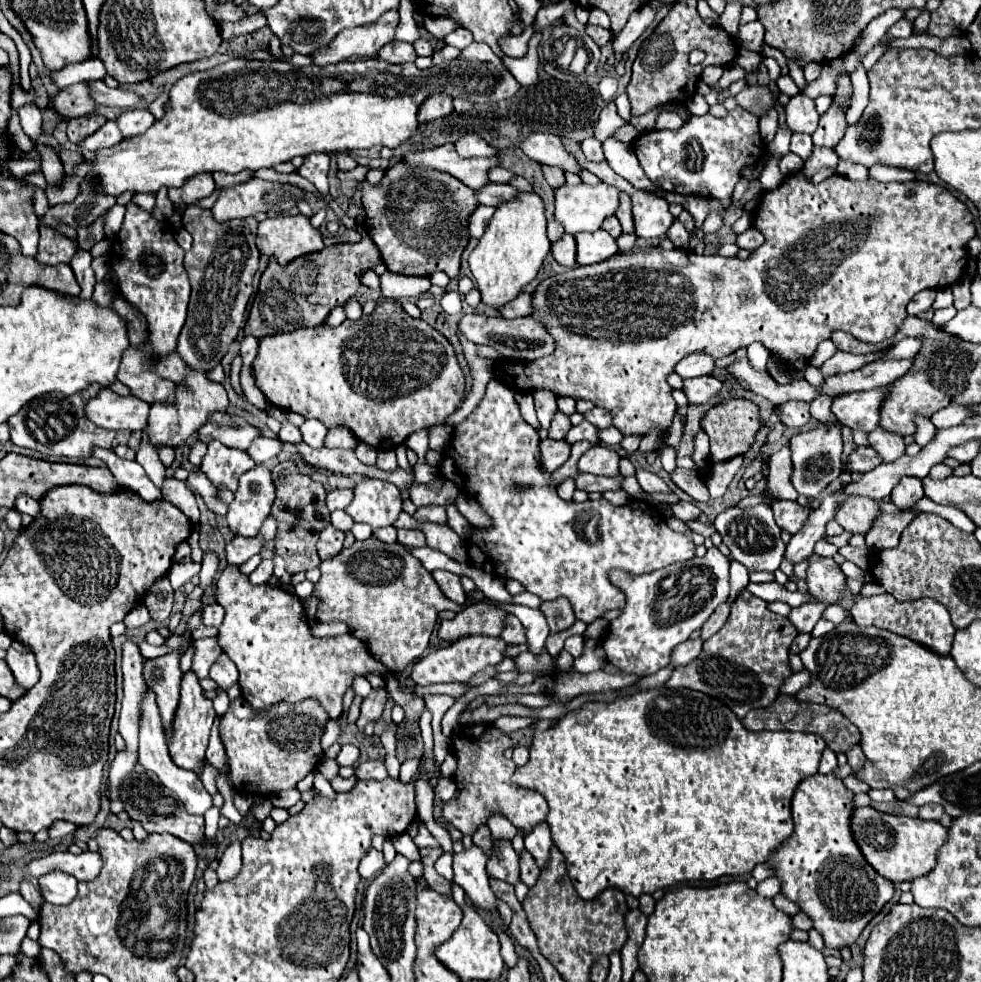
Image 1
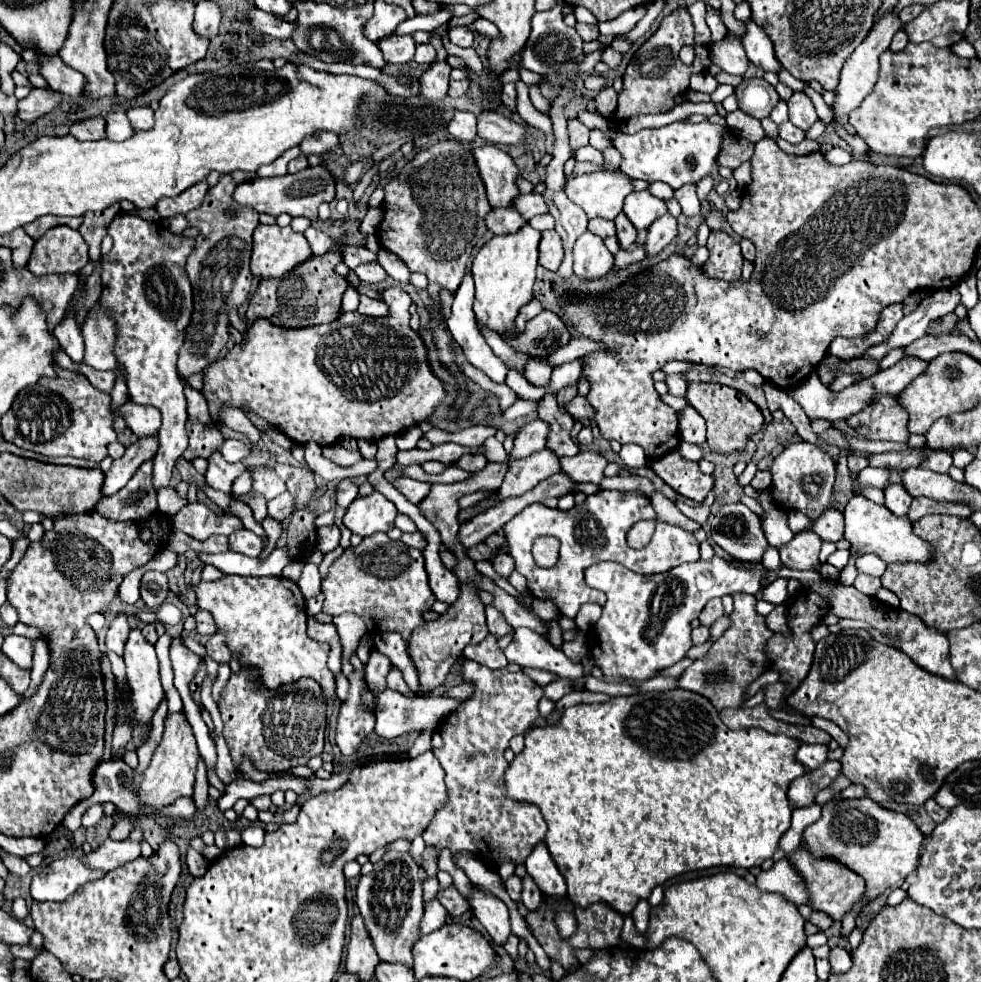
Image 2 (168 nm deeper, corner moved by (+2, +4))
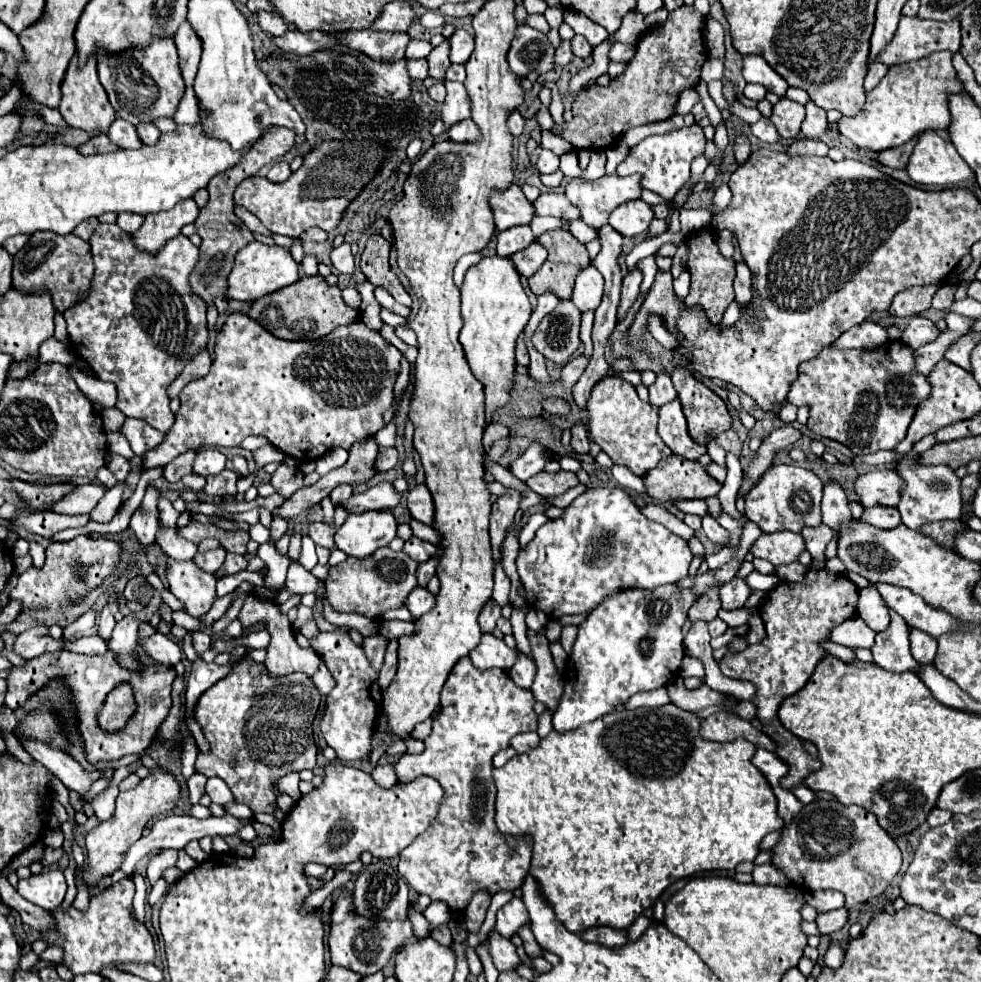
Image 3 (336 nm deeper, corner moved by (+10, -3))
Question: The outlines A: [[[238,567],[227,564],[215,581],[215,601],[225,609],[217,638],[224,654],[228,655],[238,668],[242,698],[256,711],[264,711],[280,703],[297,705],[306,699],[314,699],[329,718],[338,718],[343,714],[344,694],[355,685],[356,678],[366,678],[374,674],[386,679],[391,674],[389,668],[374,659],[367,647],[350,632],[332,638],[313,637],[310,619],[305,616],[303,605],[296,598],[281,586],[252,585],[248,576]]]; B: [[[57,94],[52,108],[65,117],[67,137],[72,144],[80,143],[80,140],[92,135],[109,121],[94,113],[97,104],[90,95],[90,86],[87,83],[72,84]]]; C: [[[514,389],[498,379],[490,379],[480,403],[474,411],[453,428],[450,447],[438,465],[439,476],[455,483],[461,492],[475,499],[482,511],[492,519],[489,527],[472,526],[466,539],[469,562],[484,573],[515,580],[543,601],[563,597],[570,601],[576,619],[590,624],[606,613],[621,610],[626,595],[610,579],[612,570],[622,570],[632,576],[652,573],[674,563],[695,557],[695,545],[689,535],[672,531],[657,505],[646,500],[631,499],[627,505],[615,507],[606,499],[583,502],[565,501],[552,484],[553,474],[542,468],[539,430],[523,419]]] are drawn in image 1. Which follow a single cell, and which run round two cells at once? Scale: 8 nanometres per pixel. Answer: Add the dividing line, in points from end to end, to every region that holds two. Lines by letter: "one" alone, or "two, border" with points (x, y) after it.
A: one
B: two, border (94, 113), (74, 116), (66, 120)
C: one

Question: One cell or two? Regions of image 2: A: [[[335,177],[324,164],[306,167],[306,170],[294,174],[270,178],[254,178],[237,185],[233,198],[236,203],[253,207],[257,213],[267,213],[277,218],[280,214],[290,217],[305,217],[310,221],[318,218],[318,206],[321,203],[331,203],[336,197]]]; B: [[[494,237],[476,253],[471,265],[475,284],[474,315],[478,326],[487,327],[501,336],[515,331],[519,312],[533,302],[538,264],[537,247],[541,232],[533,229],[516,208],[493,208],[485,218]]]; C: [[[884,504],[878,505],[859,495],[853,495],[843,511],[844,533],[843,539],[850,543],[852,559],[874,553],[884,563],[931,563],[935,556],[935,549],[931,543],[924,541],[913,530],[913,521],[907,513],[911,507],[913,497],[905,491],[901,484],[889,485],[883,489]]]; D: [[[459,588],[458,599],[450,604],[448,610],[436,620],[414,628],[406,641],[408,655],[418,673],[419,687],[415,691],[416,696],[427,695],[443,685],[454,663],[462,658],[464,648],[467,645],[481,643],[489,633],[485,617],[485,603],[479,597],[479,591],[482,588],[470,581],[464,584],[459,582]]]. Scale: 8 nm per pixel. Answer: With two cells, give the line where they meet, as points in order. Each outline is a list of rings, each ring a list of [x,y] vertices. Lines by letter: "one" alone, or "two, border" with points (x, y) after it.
A: one
B: two, border (527, 224), (514, 233), (496, 234), (494, 236)
C: two, border (883, 505), (894, 514), (906, 515)
D: one

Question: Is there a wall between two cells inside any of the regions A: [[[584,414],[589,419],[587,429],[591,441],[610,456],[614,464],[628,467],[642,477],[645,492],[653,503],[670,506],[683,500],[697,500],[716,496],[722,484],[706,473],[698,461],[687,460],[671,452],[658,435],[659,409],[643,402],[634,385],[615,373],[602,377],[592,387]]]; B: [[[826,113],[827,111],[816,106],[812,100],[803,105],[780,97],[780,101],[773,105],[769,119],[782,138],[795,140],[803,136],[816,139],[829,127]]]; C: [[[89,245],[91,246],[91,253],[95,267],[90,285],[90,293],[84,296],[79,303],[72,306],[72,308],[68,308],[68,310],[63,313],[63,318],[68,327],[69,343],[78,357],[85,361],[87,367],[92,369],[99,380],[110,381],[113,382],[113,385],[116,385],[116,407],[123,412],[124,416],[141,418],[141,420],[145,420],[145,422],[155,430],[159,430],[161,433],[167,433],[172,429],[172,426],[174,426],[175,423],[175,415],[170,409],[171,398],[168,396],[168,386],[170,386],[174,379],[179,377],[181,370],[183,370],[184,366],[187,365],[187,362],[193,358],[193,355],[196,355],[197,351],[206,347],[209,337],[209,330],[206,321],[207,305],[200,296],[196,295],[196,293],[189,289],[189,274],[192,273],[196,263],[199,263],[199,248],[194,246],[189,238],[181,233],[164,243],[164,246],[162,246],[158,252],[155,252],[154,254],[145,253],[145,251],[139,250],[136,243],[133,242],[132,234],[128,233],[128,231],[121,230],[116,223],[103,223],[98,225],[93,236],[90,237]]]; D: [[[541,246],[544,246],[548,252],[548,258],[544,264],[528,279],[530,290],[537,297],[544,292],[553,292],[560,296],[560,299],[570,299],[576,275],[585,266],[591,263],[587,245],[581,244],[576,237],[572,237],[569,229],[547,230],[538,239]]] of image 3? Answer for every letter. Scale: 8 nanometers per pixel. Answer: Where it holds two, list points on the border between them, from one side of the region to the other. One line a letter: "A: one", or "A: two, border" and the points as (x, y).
A: two, border (673, 453), (664, 457), (641, 476)
B: two, border (805, 105), (805, 116), (800, 127), (801, 135)
C: one
D: one

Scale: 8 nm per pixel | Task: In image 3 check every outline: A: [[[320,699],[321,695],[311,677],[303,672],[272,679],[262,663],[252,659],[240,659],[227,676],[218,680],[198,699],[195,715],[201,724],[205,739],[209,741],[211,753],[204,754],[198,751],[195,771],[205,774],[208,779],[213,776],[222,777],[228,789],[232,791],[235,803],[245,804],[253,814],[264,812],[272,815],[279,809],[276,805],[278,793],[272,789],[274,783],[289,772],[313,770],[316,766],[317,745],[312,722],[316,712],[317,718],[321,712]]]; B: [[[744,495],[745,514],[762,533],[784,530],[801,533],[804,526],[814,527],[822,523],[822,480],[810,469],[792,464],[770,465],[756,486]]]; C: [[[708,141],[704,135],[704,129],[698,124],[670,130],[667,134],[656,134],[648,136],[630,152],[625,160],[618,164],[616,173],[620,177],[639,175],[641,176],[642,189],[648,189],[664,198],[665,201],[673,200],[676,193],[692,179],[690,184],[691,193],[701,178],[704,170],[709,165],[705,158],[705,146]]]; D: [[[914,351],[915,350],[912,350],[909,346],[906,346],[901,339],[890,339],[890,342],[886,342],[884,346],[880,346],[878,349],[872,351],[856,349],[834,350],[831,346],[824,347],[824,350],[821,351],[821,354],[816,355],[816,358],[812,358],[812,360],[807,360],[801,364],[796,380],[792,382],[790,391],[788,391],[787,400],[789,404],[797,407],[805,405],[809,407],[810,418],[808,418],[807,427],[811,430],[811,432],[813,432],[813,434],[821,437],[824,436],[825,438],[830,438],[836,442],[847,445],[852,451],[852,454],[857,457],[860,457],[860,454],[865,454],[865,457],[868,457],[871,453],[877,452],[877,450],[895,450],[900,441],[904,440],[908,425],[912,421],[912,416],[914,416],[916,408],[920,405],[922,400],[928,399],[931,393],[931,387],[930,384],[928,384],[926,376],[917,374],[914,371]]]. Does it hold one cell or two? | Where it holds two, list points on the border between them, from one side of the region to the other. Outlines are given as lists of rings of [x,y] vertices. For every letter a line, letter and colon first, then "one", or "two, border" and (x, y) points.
A: one
B: one
C: two, border (703, 154), (699, 154), (691, 162), (691, 177)
D: one

